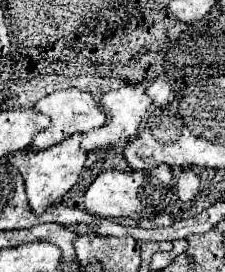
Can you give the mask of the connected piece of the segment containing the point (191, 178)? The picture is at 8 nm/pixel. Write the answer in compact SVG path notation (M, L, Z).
M180 171L178 175L178 197L182 203L190 203L200 189L200 179L196 171Z

